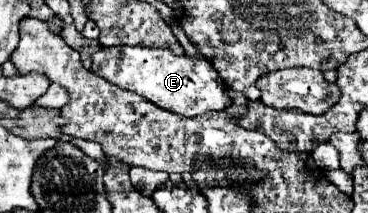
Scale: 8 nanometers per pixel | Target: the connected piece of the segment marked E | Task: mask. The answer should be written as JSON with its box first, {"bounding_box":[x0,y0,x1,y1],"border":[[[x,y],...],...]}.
{"bounding_box":[91,47,231,117],"border":[[[103,47],[93,53],[91,71],[109,83],[143,95],[161,109],[179,113],[183,117],[197,117],[207,111],[221,111],[231,105],[219,73],[203,57],[175,55],[169,49],[147,47]]]}

